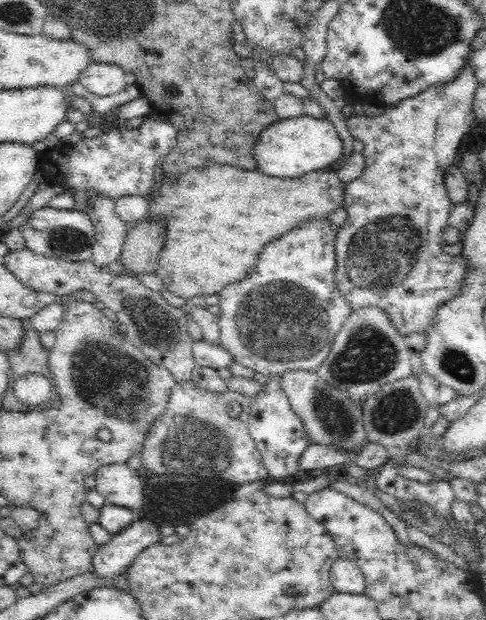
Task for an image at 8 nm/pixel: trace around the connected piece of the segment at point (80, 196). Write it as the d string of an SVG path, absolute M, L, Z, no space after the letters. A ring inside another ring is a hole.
M68 190L75 200L75 209L84 212L96 230L91 262L105 268L119 260L130 225L116 214L114 199L95 190Z

